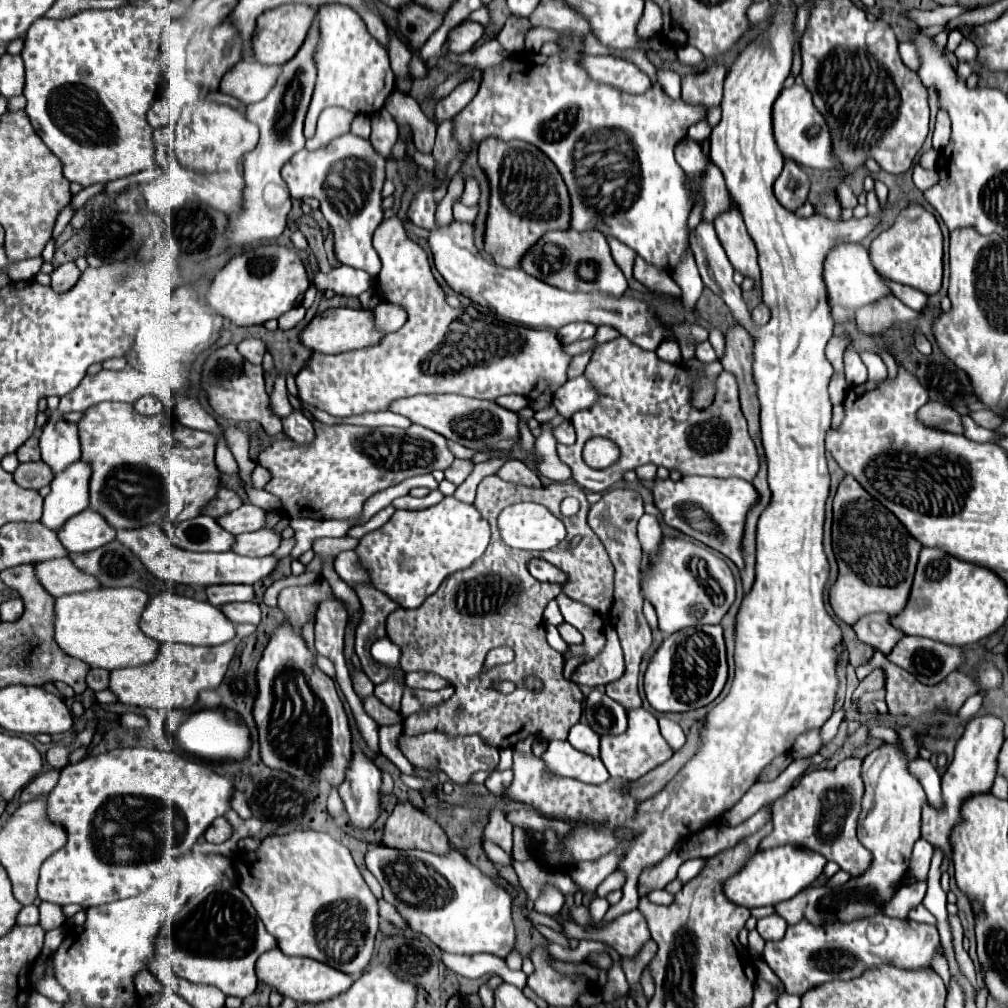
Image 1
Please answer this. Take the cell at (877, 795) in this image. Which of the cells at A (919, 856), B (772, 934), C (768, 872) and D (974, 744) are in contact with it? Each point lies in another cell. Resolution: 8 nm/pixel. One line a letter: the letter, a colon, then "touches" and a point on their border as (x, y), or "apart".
A: touches (911, 853)
B: touches (782, 917)
C: touches (794, 896)
D: touches (920, 818)

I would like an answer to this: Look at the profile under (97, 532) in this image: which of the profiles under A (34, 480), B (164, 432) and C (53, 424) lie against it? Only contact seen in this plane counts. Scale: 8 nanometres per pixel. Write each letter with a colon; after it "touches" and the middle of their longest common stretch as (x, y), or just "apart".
A: apart
B: touches (103, 518)
C: apart

